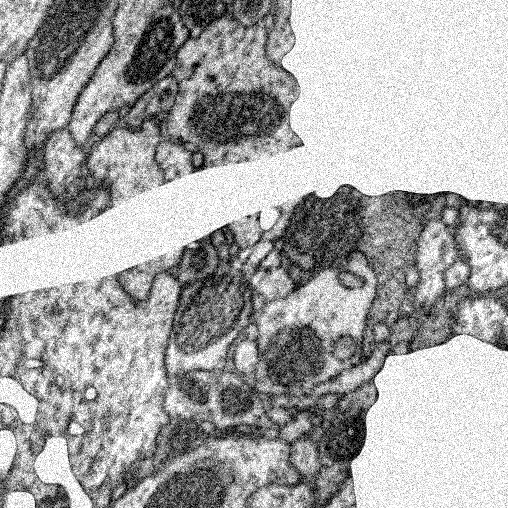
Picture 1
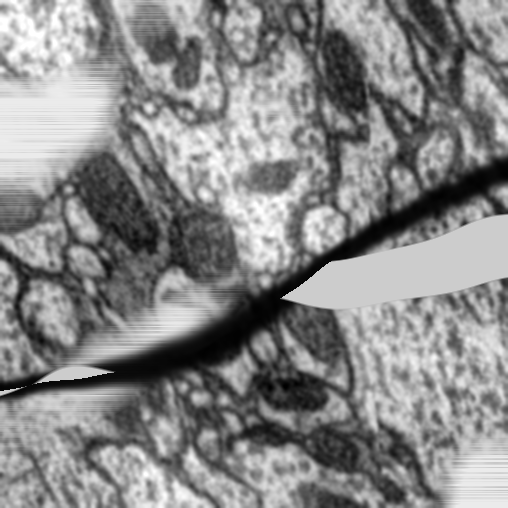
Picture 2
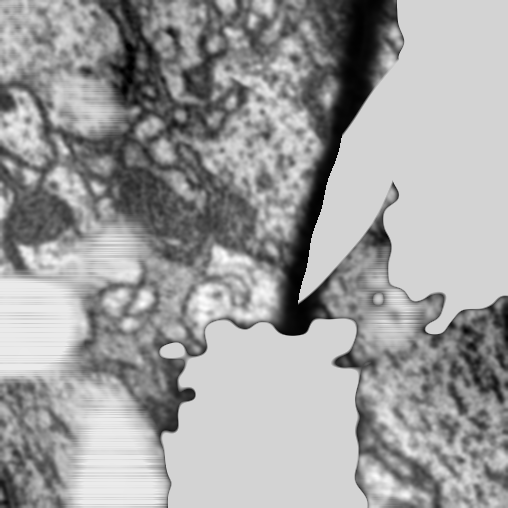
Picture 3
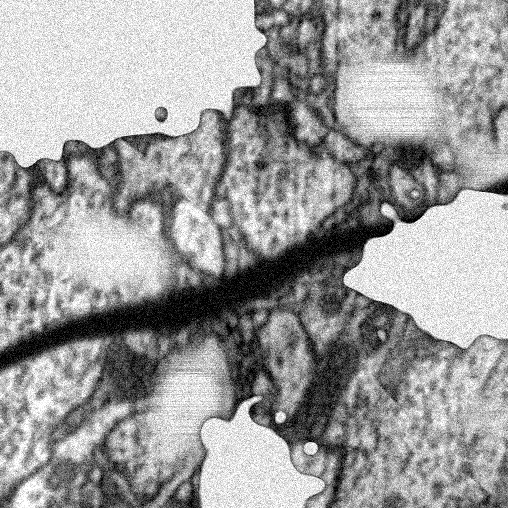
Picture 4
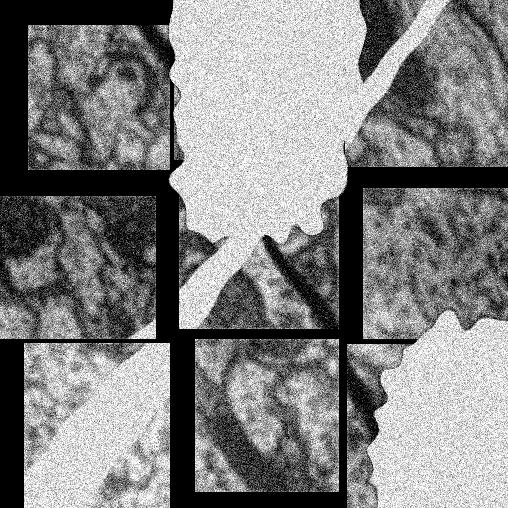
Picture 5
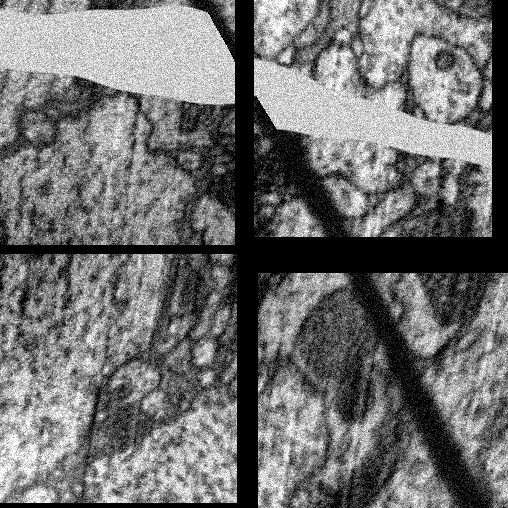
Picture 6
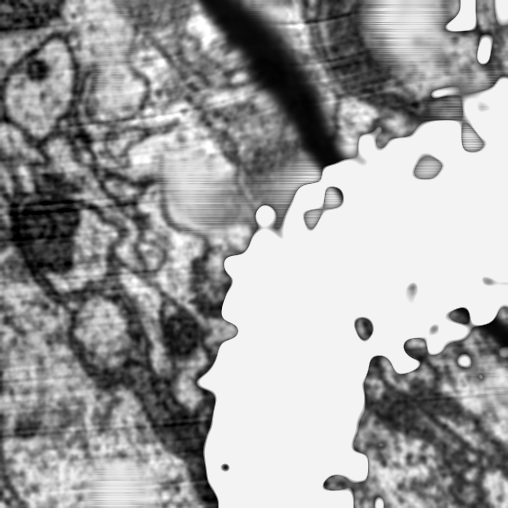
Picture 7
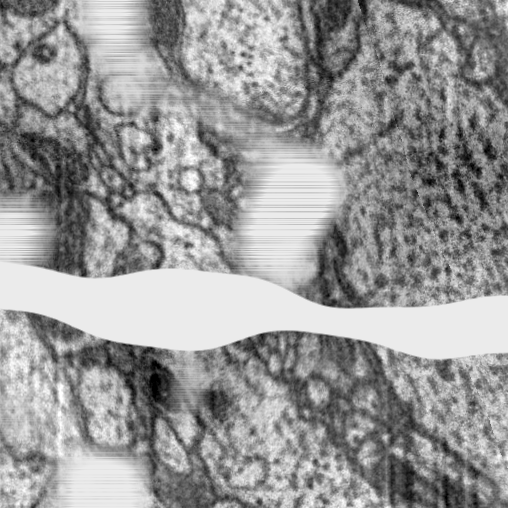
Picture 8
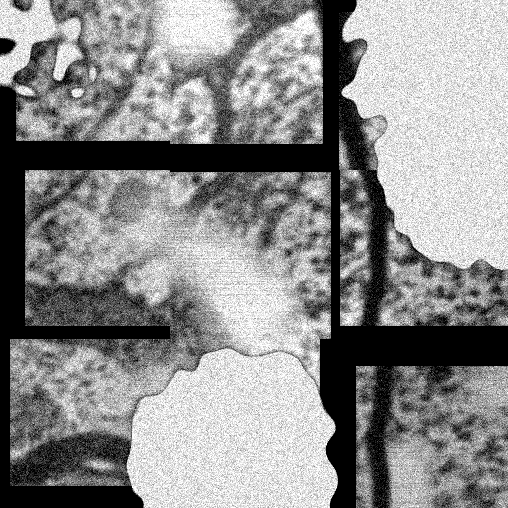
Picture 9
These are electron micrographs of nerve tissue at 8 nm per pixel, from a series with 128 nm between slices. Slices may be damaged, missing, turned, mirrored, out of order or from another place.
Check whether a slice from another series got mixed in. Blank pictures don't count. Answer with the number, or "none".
9

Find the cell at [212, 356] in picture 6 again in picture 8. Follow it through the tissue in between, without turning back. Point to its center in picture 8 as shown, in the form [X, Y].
[319, 394]

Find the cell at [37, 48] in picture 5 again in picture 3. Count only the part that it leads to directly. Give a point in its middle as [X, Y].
[15, 117]

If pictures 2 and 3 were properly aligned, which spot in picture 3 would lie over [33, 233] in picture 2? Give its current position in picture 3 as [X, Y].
[49, 241]

